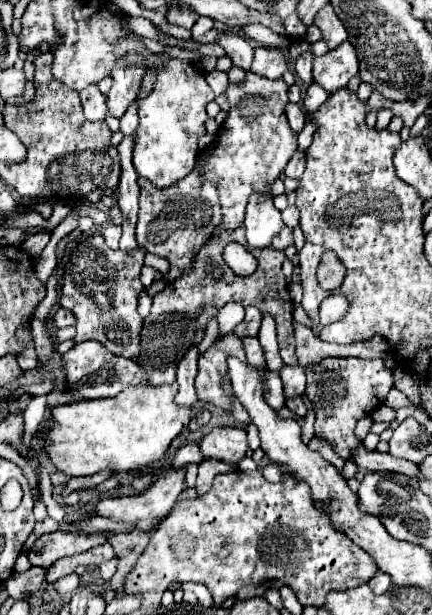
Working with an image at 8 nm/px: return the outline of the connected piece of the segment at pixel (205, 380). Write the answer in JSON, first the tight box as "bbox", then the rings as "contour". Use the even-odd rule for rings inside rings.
{"bbox":[196,334,246,412],"contour":[[[234,334],[224,336],[206,354],[200,356],[196,392],[198,392],[200,400],[214,404],[226,412],[232,412],[230,394],[222,390],[222,378],[228,372],[228,366],[226,366],[228,356],[236,356],[236,358],[242,358],[242,362],[246,362],[242,340]]]}

